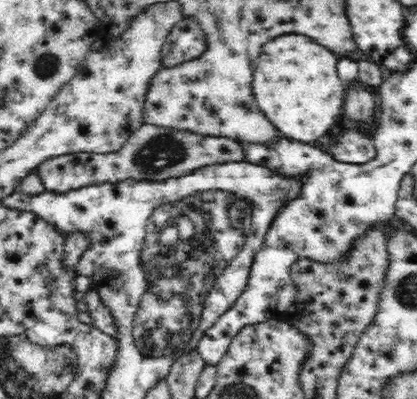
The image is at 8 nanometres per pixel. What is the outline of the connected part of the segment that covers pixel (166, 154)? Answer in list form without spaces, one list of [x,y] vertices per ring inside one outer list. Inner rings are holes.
[[[146,124],[140,127],[137,133],[132,133],[117,152],[103,154],[78,152],[43,161],[42,165],[32,168],[19,179],[17,190],[27,194],[39,194],[44,189],[64,192],[102,182],[117,182],[124,178],[161,180],[184,175],[203,165],[242,160],[246,160],[243,156],[242,143],[234,138],[207,136],[172,126]]]

